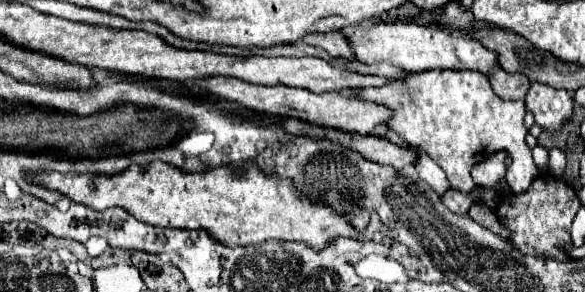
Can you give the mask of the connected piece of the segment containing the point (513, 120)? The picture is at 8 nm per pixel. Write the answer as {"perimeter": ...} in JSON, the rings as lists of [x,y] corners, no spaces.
{"perimeter":[[[433,69],[409,73],[403,79],[389,79],[383,87],[353,89],[351,95],[361,101],[389,107],[393,117],[387,121],[387,129],[397,133],[407,145],[425,151],[445,171],[453,189],[469,193],[476,185],[471,177],[471,167],[495,151],[507,151],[513,159],[505,175],[513,194],[526,191],[539,175],[531,157],[531,147],[525,143],[525,103],[503,101],[497,97],[489,79],[479,71]]]}

